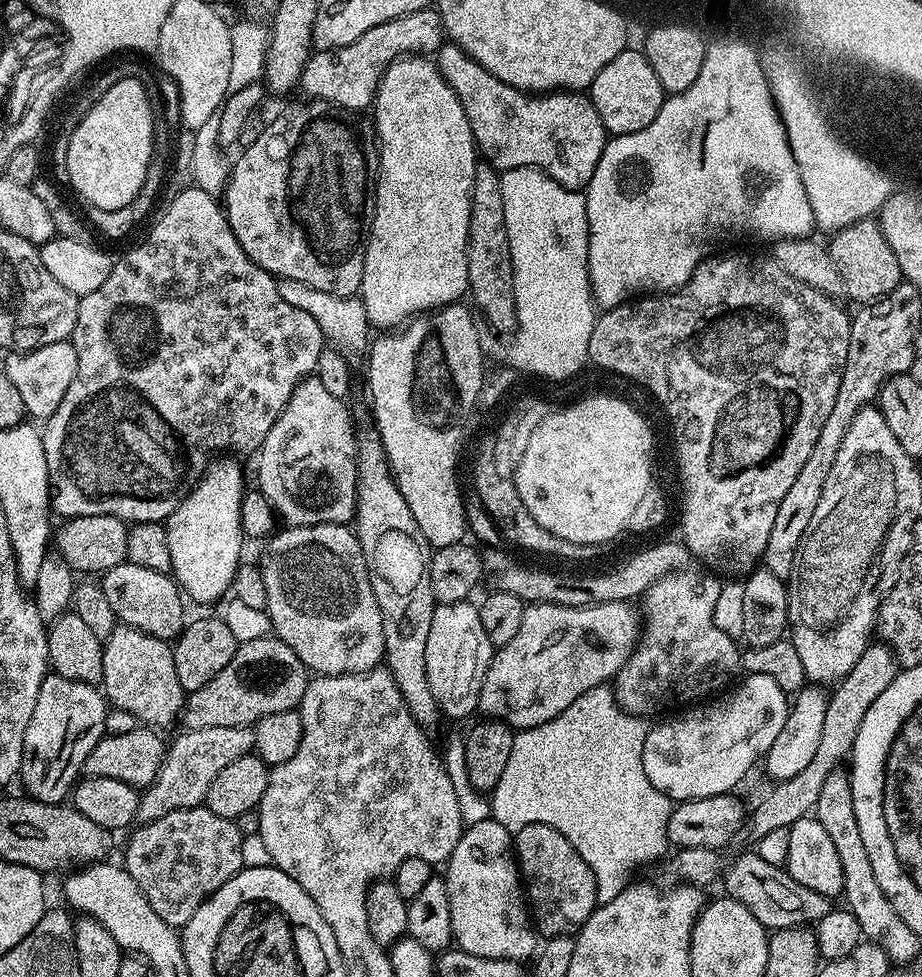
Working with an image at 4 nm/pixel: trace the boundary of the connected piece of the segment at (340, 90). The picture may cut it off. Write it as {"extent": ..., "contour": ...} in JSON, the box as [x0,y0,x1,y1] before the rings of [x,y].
{"extent":[299,7,445,110],"contour":[[[431,7],[423,8],[410,14],[402,14],[390,22],[382,22],[382,26],[374,26],[374,30],[366,30],[362,38],[350,42],[350,46],[341,48],[321,48],[313,51],[305,62],[305,68],[300,74],[299,91],[305,92],[305,97],[313,100],[325,100],[328,105],[338,107],[340,110],[360,110],[373,103],[376,88],[380,85],[380,79],[384,71],[401,56],[413,54],[432,54],[441,44],[445,43],[444,24],[440,20],[439,12]]]}

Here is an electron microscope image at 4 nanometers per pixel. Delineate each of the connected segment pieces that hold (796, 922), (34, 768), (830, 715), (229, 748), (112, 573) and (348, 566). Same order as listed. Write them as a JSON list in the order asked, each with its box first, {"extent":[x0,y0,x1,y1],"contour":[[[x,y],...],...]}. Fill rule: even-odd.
[{"extent":[723,850,834,930],"contour":[[[755,850],[742,853],[729,868],[727,865],[723,869],[723,884],[728,891],[725,893],[731,899],[742,902],[742,906],[746,906],[746,910],[750,910],[750,914],[754,914],[754,918],[758,918],[766,930],[799,929],[801,926],[815,925],[834,907],[829,897],[809,890],[807,886],[802,886],[802,882],[794,882],[787,870],[770,866],[770,862],[766,862]]]},{"extent":[18,674,109,805],"contour":[[[55,674],[44,677],[42,690],[38,690],[38,702],[34,702],[34,714],[30,714],[30,722],[26,726],[22,742],[22,766],[18,777],[19,783],[24,783],[23,791],[31,799],[41,800],[43,804],[59,805],[69,799],[76,781],[81,779],[86,758],[90,758],[90,750],[94,750],[96,743],[106,734],[104,719],[109,709],[103,691],[97,685]]]},{"extent":[746,642,898,842],"contour":[[[883,642],[869,643],[868,649],[862,654],[862,658],[858,658],[858,662],[854,662],[854,670],[850,670],[850,674],[846,674],[843,680],[839,681],[839,683],[837,683],[835,687],[831,689],[830,695],[828,696],[828,705],[826,706],[826,718],[823,719],[822,738],[819,739],[818,750],[815,751],[814,760],[807,763],[807,765],[803,767],[803,769],[799,771],[798,774],[795,774],[789,780],[779,781],[779,783],[775,785],[776,789],[774,789],[773,792],[766,793],[765,796],[757,802],[756,809],[754,809],[753,812],[751,809],[750,815],[747,817],[746,820],[746,836],[748,832],[748,836],[750,838],[749,841],[755,842],[761,840],[762,838],[766,838],[766,834],[770,834],[770,830],[782,830],[783,828],[787,829],[789,826],[791,826],[791,824],[793,824],[794,822],[798,822],[800,819],[803,818],[803,816],[809,815],[809,813],[811,813],[813,809],[815,809],[816,803],[818,802],[818,794],[822,794],[822,785],[826,782],[826,778],[830,778],[830,774],[837,771],[837,769],[841,767],[840,762],[843,759],[845,761],[849,757],[849,754],[852,751],[852,747],[854,746],[854,738],[858,738],[858,730],[862,726],[862,718],[866,718],[866,710],[870,710],[870,706],[874,706],[874,698],[878,698],[878,694],[882,694],[882,690],[886,690],[886,686],[890,686],[890,682],[894,682],[897,671],[898,661],[895,652],[893,652],[892,649]]]},{"extent":[136,726,255,822],"contour":[[[206,726],[181,731],[181,736],[173,744],[167,745],[164,753],[164,765],[156,781],[143,789],[140,805],[136,811],[136,820],[147,822],[157,820],[179,808],[198,808],[205,803],[208,787],[222,770],[238,758],[249,755],[255,749],[255,734],[251,727],[242,726]]]},{"extent":[99,562,185,642],"contour":[[[125,562],[103,573],[99,586],[104,592],[106,602],[110,602],[112,615],[121,625],[137,628],[154,638],[169,642],[175,641],[180,631],[184,629],[185,597],[182,595],[180,585],[169,573],[146,570],[146,566],[134,566]]]},{"extent":[258,523,384,676],"contour":[[[322,523],[310,527],[285,527],[285,532],[277,531],[263,545],[264,558],[258,567],[262,582],[266,582],[266,609],[272,623],[271,631],[280,637],[298,658],[302,658],[309,673],[321,676],[353,676],[356,672],[370,672],[384,659],[384,635],[382,634],[382,614],[370,586],[370,574],[366,558],[355,551],[355,533],[344,524]],[[308,592],[313,600],[308,604],[312,616],[300,616],[299,600],[304,600]]]}]

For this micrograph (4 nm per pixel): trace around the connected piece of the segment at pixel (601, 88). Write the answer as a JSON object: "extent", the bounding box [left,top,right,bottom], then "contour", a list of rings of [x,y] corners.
{"extent":[590,46,666,137],"contour":[[[629,46],[618,54],[602,70],[598,70],[598,78],[594,78],[590,89],[590,99],[594,110],[598,110],[598,118],[602,118],[602,126],[609,137],[622,134],[634,134],[634,130],[646,130],[654,118],[658,118],[658,110],[662,110],[666,93],[662,82],[658,82],[658,74],[654,74],[654,66],[645,58],[643,51]]]}

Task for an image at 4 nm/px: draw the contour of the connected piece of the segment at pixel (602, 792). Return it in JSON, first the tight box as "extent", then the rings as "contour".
{"extent":[490,684,674,905],"contour":[[[600,684],[594,690],[586,690],[586,694],[582,694],[582,698],[574,698],[574,702],[570,702],[570,706],[566,706],[566,710],[562,710],[562,714],[558,714],[558,718],[554,718],[545,724],[539,724],[536,728],[517,731],[512,738],[510,759],[506,762],[506,770],[502,770],[502,778],[498,778],[498,786],[493,788],[490,793],[491,819],[502,822],[502,826],[506,826],[508,832],[515,833],[517,830],[531,824],[545,824],[562,833],[566,838],[566,842],[570,842],[570,846],[574,846],[574,850],[578,850],[578,854],[582,854],[582,858],[588,863],[590,870],[596,876],[597,905],[618,898],[620,891],[628,887],[630,883],[628,875],[635,868],[640,868],[643,864],[658,859],[664,851],[669,851],[670,848],[668,823],[670,822],[674,801],[654,787],[650,782],[650,778],[646,778],[646,770],[642,766],[642,750],[648,737],[648,730],[649,725],[641,717],[632,716],[629,712],[623,712],[620,709],[620,703],[616,700],[616,693],[608,684]]]}

